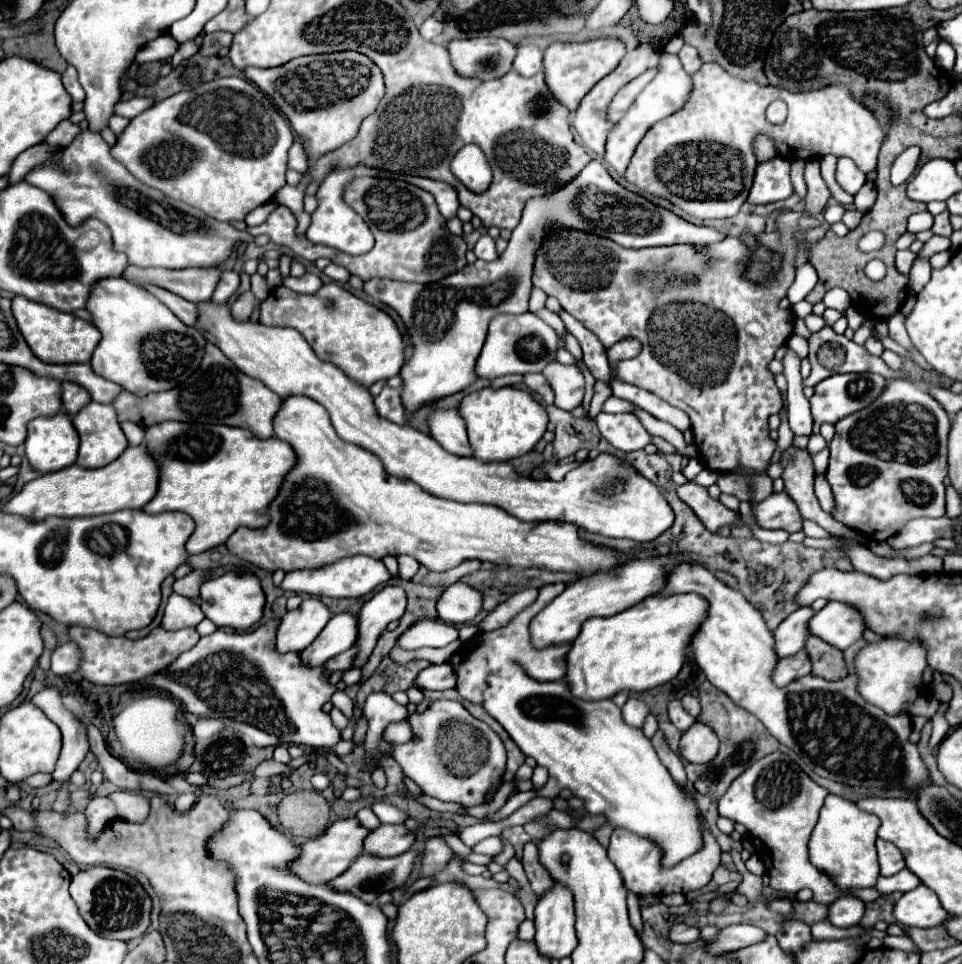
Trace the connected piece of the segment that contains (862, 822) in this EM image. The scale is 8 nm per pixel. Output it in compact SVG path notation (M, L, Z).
M829 794L821 808L819 822L809 838L809 862L817 870L825 872L843 894L855 888L873 888L879 878L877 856L873 856L877 828L879 818L875 814L861 810L855 802Z

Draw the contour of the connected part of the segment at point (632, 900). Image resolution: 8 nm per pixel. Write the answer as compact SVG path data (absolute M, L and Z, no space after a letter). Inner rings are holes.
M627 890L627 906L629 912L629 918L632 926L636 929L637 933L640 935L643 930L643 922L641 918L640 907L648 905L647 901L642 897L637 896L637 894Z

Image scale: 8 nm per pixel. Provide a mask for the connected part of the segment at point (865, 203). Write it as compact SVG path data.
M867 180L867 182L861 186L861 190L855 194L855 206L857 206L857 210L865 214L865 212L873 206L875 196L877 196L875 186L873 186L873 182L871 182L871 180Z

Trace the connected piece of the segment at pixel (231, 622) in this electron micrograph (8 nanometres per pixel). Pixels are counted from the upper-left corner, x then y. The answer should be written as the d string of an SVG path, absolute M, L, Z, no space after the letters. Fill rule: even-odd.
M227 572L219 578L207 580L201 586L201 610L205 616L215 622L219 628L231 628L231 630L247 630L255 622L261 620L263 608L265 608L265 594L261 590L259 578L255 574L235 574Z

